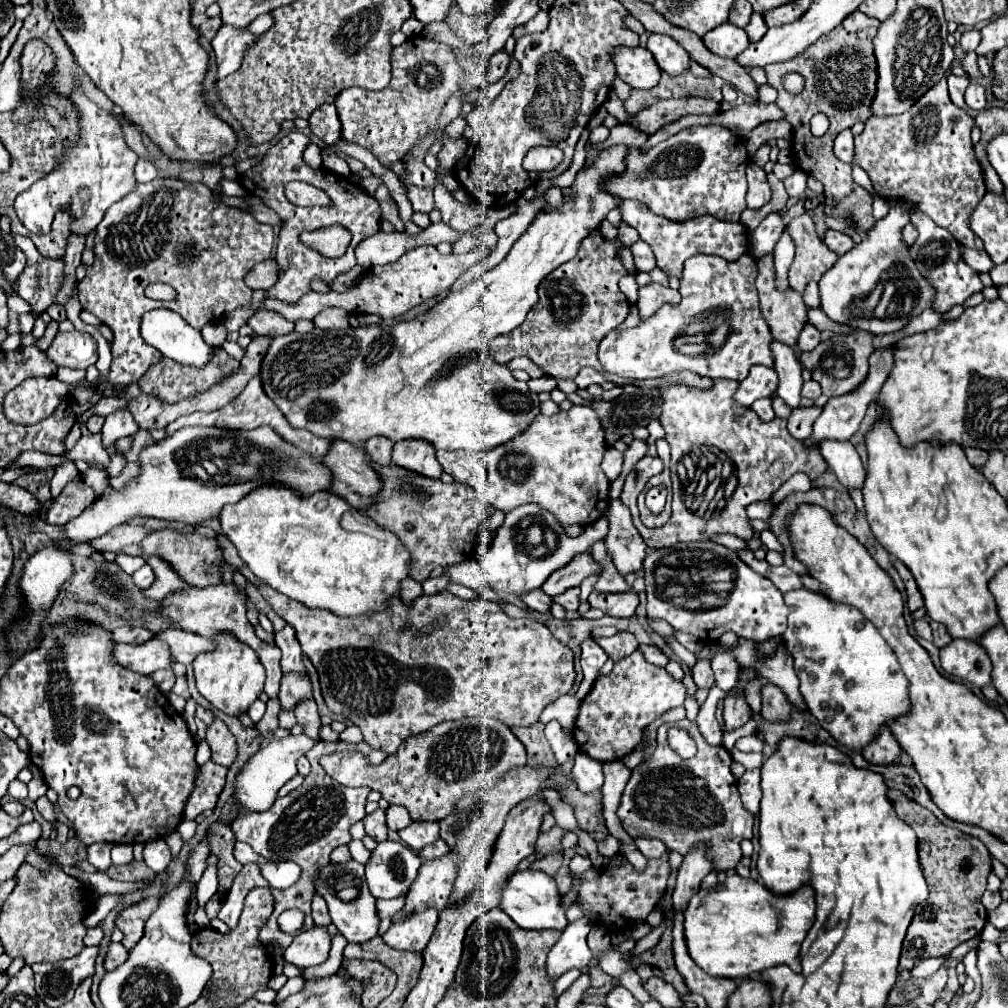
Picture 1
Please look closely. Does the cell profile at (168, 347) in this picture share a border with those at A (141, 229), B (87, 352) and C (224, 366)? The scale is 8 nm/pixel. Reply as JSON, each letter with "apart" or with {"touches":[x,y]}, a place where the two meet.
{"A":{"touches":[158,308]},"B":"apart","C":{"touches":[190,365]}}

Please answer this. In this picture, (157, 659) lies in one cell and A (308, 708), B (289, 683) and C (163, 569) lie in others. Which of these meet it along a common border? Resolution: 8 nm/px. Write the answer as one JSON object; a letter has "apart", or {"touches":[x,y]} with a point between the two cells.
{"A":"apart","B":"apart","C":"apart"}

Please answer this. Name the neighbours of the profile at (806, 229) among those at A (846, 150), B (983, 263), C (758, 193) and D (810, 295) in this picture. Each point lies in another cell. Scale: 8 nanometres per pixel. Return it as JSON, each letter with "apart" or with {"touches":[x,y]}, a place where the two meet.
{"A":"apart","B":"apart","C":"apart","D":{"touches":[807,285]}}

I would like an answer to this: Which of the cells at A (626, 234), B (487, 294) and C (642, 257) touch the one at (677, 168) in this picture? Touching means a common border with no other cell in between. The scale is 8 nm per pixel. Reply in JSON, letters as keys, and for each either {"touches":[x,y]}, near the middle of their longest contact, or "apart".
{"A":"apart","B":{"touches":[610,175]},"C":"apart"}

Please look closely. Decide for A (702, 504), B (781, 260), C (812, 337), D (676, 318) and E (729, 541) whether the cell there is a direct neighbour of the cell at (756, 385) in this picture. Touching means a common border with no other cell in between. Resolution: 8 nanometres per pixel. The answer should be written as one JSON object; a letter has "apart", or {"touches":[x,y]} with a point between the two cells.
{"A":{"touches":[736,400]},"B":"apart","C":"apart","D":{"touches":[752,366]},"E":"apart"}

